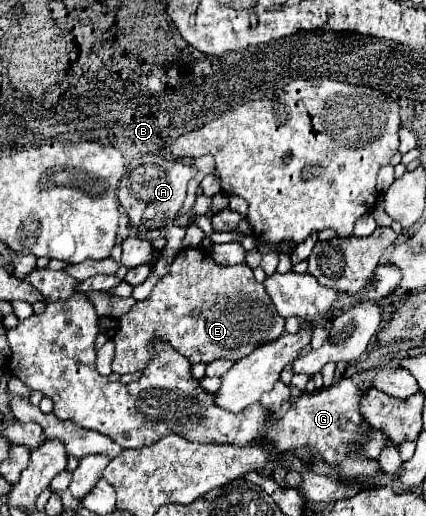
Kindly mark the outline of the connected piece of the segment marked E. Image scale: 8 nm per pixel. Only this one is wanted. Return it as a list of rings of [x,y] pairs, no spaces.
[[[184,249],[174,259],[170,271],[158,281],[152,295],[144,301],[138,301],[128,313],[120,317],[120,329],[114,337],[116,355],[112,361],[114,373],[132,373],[146,369],[146,361],[150,361],[154,335],[172,345],[178,353],[182,353],[192,365],[210,363],[214,359],[230,359],[238,361],[244,355],[252,353],[256,347],[274,341],[284,333],[284,319],[274,309],[266,289],[254,279],[252,269],[244,263],[238,265],[218,265],[212,255],[204,249]]]

